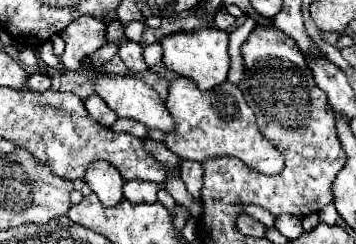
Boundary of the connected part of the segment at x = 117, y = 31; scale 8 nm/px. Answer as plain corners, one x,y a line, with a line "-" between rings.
115,22
115,24
109,24
107,26
107,34
105,34
105,38
107,38
107,42
111,42
111,44
121,44
121,42
125,42
125,34
123,34
123,24
121,22

